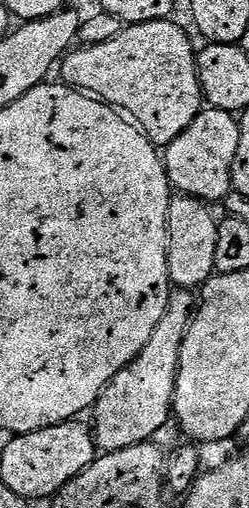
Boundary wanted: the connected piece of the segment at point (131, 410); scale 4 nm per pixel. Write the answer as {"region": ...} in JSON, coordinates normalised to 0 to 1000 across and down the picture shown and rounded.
{"region":[[[687,571],[675,608],[659,624],[643,624],[643,640],[627,640],[610,671],[594,671],[562,697],[498,726],[482,726],[466,742],[450,742],[369,803],[369,854],[398,890],[438,892],[606,870],[627,844],[691,823],[723,695],[783,610],[787,581],[775,571]]]}

